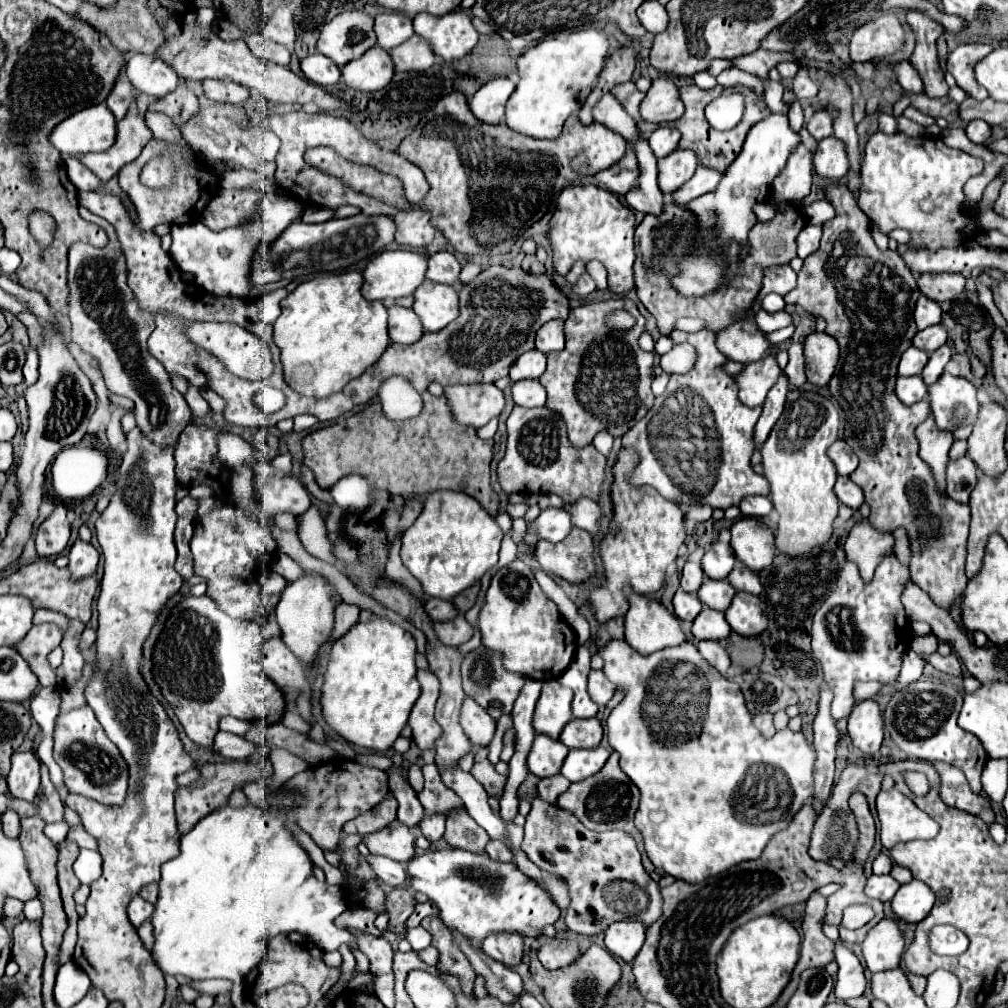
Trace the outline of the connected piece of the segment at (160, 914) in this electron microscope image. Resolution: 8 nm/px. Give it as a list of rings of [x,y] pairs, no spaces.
[[[281,786],[277,788],[271,788],[267,790],[267,808],[261,808],[253,802],[247,802],[247,806],[243,808],[233,808],[233,806],[223,806],[219,810],[213,810],[211,814],[207,814],[203,820],[199,820],[195,824],[195,828],[191,828],[187,834],[181,836],[181,854],[169,862],[165,862],[161,866],[161,880],[159,880],[159,900],[155,904],[155,912],[153,912],[153,934],[155,934],[155,946],[153,946],[153,952],[155,952],[155,958],[157,958],[157,966],[165,972],[165,974],[183,974],[191,980],[207,980],[207,978],[225,978],[225,980],[231,980],[235,982],[237,978],[243,978],[247,976],[255,966],[259,966],[259,962],[265,958],[265,950],[267,950],[267,942],[271,938],[275,938],[277,934],[283,934],[283,932],[299,932],[299,934],[305,934],[307,938],[311,938],[323,952],[329,952],[329,950],[337,950],[343,942],[351,942],[351,934],[349,932],[341,932],[337,926],[335,926],[335,918],[339,914],[343,914],[347,910],[345,906],[345,896],[343,896],[343,888],[329,888],[325,886],[325,882],[319,882],[315,876],[313,876],[313,862],[307,854],[307,850],[299,844],[297,836],[293,834],[293,830],[287,826],[287,820],[283,816],[291,814],[293,808],[297,806],[295,802],[295,796],[297,792],[283,792],[279,790]]]

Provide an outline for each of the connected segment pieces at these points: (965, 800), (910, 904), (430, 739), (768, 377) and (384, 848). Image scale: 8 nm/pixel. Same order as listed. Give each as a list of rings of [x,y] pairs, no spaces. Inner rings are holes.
[[[933,762],[937,774],[939,774],[939,796],[945,804],[965,810],[969,814],[979,816],[981,820],[985,820],[987,824],[995,820],[995,814],[991,810],[991,802],[981,796],[975,794],[961,770],[947,762]]]
[[[921,880],[901,884],[895,898],[891,900],[893,912],[905,922],[921,922],[933,908],[935,894]]]
[[[417,670],[417,680],[421,684],[421,696],[415,702],[409,726],[413,728],[413,740],[421,750],[433,750],[437,738],[441,738],[443,730],[433,718],[435,702],[439,698],[439,680],[429,670]]]
[[[773,356],[747,364],[747,368],[735,376],[739,384],[739,400],[749,408],[763,406],[767,392],[777,384],[781,374],[783,370]]]
[[[399,820],[387,826],[387,834],[379,830],[365,836],[371,854],[383,854],[387,858],[395,858],[397,862],[409,862],[415,856],[415,840],[417,838],[411,828]]]

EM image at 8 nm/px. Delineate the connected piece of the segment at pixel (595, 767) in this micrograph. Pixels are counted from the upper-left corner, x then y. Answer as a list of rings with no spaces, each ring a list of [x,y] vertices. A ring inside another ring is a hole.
[[[603,746],[597,748],[585,748],[585,750],[569,750],[561,774],[569,778],[571,782],[585,780],[587,776],[593,776],[603,768],[603,764],[609,758],[609,750]]]

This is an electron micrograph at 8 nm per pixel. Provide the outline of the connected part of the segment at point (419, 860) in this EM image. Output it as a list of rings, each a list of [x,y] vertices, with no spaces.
[[[451,848],[429,850],[407,864],[407,874],[411,878],[411,888],[433,900],[439,908],[439,918],[453,930],[459,930],[473,948],[479,948],[481,940],[491,932],[515,930],[523,936],[537,938],[537,930],[553,924],[561,914],[547,894],[521,874],[513,862],[491,862],[485,854]]]

